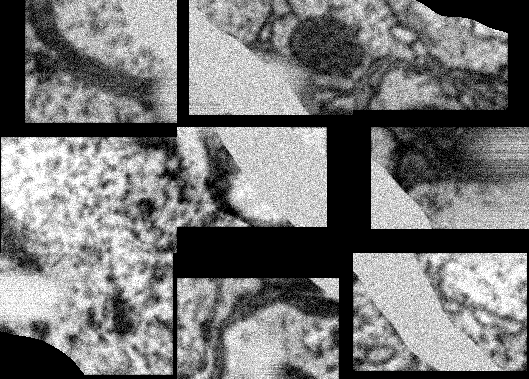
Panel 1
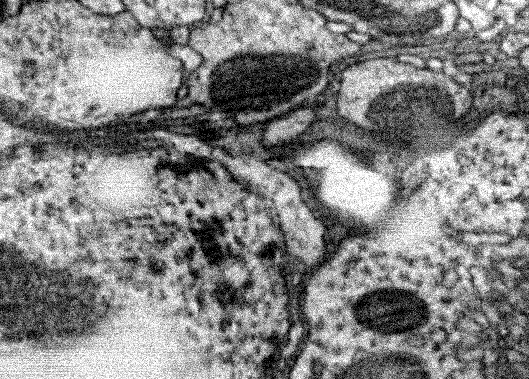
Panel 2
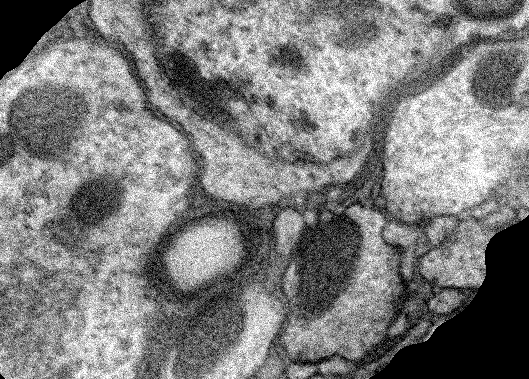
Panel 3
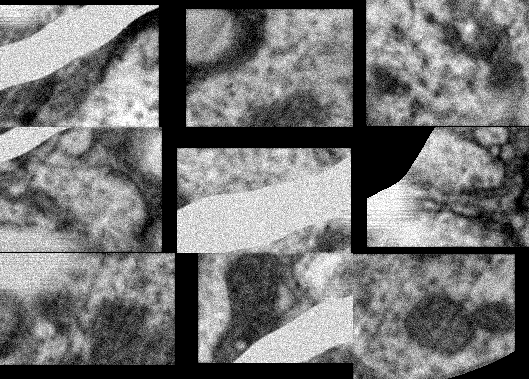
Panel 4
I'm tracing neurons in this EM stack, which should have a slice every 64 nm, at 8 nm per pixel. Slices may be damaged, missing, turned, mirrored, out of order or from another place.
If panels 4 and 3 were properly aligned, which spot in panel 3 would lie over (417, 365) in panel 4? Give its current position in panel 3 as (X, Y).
(51, 68)

